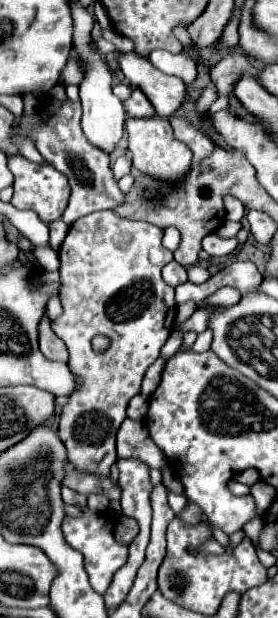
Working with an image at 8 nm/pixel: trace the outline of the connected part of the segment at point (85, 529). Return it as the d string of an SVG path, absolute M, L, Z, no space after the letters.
M88 506L80 508L80 516L66 516L64 524L62 524L66 542L74 550L84 554L84 566L86 566L86 572L90 576L90 584L98 594L104 594L108 590L108 586L112 584L114 572L120 570L128 560L128 546L120 544L114 538L114 532L106 528L106 524L108 524L108 518L98 514L98 512L92 512Z

